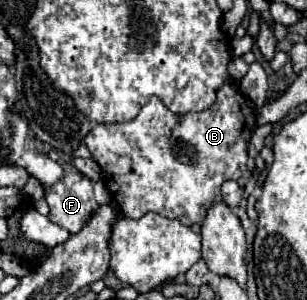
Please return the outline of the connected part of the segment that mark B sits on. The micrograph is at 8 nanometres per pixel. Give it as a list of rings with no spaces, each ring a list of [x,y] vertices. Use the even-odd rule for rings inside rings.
[[[225,81],[225,85],[217,91],[215,103],[205,111],[179,115],[169,111],[157,96],[153,96],[131,121],[95,125],[85,137],[85,145],[91,151],[93,159],[99,163],[103,171],[103,183],[121,207],[123,217],[141,219],[141,215],[155,211],[167,219],[179,219],[183,225],[193,225],[201,223],[207,209],[213,203],[221,201],[221,185],[227,179],[241,179],[253,175],[247,157],[247,141],[253,129],[255,113],[251,111],[243,93],[235,85]]]

